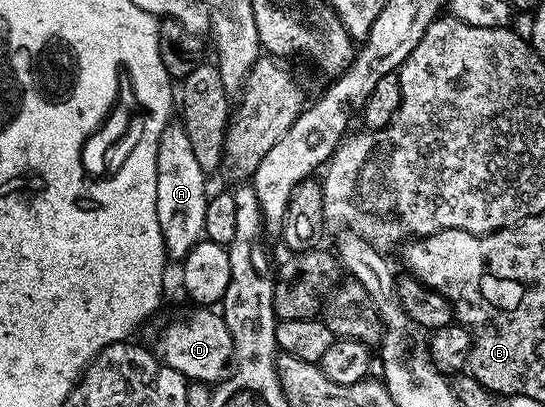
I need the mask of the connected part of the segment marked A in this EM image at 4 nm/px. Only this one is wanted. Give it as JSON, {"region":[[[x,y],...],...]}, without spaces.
{"region":[[[180,123],[167,125],[158,140],[156,171],[158,172],[156,175],[156,217],[160,219],[160,231],[164,235],[166,256],[170,259],[174,257],[181,259],[186,257],[188,251],[192,251],[192,247],[196,247],[196,243],[204,237],[208,174],[196,160],[186,129]]]}

